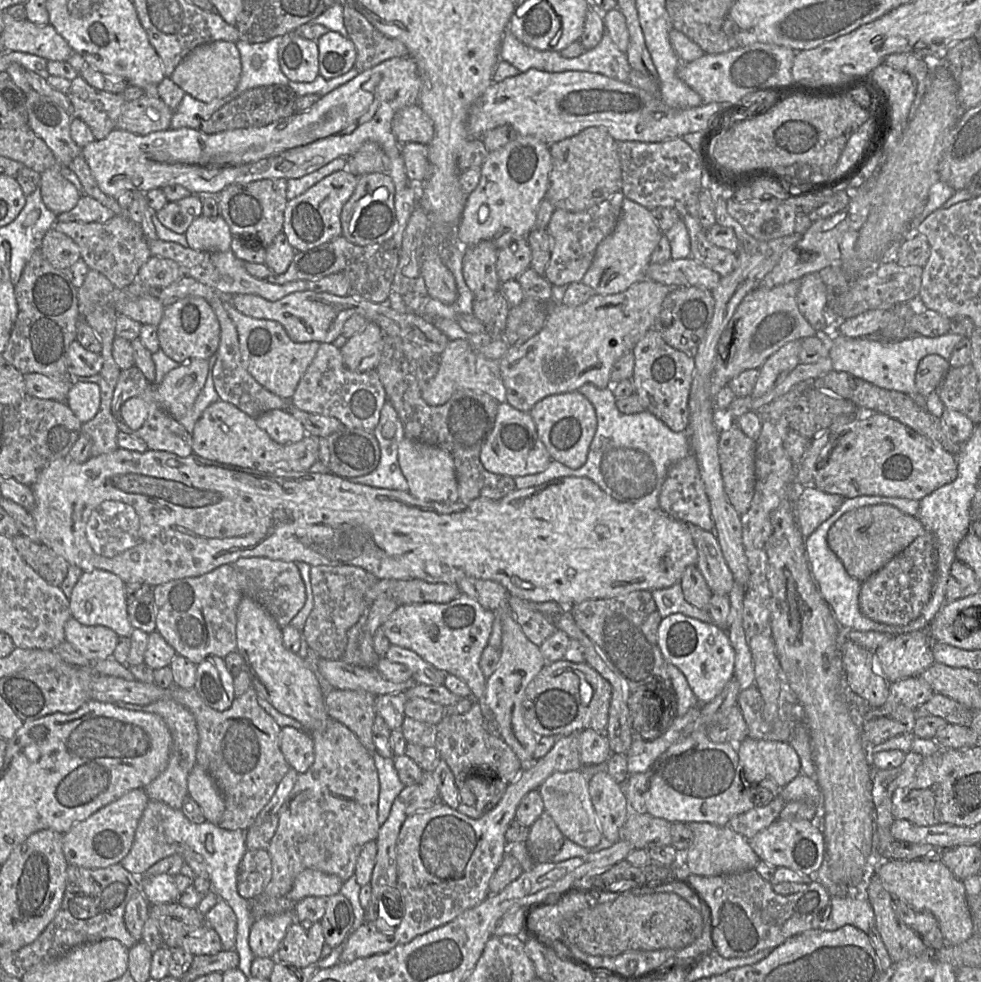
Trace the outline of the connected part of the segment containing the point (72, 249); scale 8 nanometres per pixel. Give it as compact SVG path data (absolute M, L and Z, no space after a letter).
M50 229L43 237L39 249L46 260L56 269L65 270L80 258L78 245L68 236Z

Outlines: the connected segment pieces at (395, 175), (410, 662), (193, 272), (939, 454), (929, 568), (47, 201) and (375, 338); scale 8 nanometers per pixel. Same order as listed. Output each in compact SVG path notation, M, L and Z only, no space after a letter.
M411 56L395 57L378 64L373 68L370 68L366 71L359 73L358 76L356 76L349 82L345 83L344 85L334 89L333 91L329 92L325 96L321 97L320 100L317 103L315 103L310 109L304 112L295 113L290 117L278 120L276 122L273 122L263 127L235 129L235 130L223 131L215 134L207 134L202 132L200 129L169 128L163 131L152 132L147 135L138 135L126 130L115 128L105 138L101 140L95 140L87 144L86 146L82 147L81 156L85 159L86 163L88 164L90 171L92 173L92 176L97 182L97 185L100 188L100 190L106 195L113 197L115 199L117 199L126 191L147 193L152 189L164 189L165 187L171 186L171 185L183 186L184 188L189 190L192 193L192 195L218 195L225 188L233 184L247 184L247 183L265 180L265 179L286 179L286 180L299 179L301 177L304 177L310 173L313 173L319 170L320 168L327 165L331 161L335 160L336 158L351 156L366 141L374 141L382 147L383 151L389 158L388 174L391 176L395 185L394 203L395 203L395 210L396 210L396 218L398 222L396 233L392 239L396 242L396 244L398 245L398 248L401 248L403 234L406 229L408 220L413 210L415 209L415 207L419 204L419 192L418 192L418 185L415 184L413 181L411 181L406 174L404 159L402 157L402 152L401 152L402 144L400 144L396 140L392 132L391 124L392 124L394 115L399 110L401 110L402 108L408 105L418 104L418 98L419 98L421 87L422 87L422 80L418 71L417 64L414 61L414 59Z
M390 645L384 658L391 662L406 666L412 673L412 679L417 684L438 686L443 685L447 672L436 669L433 665L423 660L415 652Z
M158 238L147 242L152 256L176 262L182 268L184 276L189 276L225 295L252 294L275 302L291 293L307 290L307 283L310 282L294 281L284 285L277 285L259 280L247 272L245 263L248 262L238 259L231 250L226 252L196 251L174 242L162 241Z
M862 413L858 420L832 445L827 457L817 464L813 486L846 498L881 496L920 500L957 478L956 456L936 445L898 420L881 413Z
M924 532L862 583L859 594L861 612L873 621L893 626L904 626L916 620L931 598L936 569L934 539L930 533Z
M56 163L42 172L38 186L43 203L56 215L72 210L84 195L73 183L62 177L61 167Z
M368 321L365 328L349 338L340 349L345 367L356 373L376 369L382 355L384 335L379 325Z

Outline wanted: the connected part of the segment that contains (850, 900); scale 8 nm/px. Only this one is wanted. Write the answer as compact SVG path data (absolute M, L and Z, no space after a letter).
M831 896L830 905L823 910L823 920L811 930L834 931L853 926L864 933L875 927L873 908L865 896Z

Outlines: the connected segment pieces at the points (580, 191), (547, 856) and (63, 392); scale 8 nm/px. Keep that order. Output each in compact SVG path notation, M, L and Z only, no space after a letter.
M589 127L549 146L552 168L546 198L555 209L587 210L621 191L622 171L617 142L603 127Z
M544 811L529 828L529 835L525 844L535 863L546 863L551 862L564 841L565 837L554 820Z
M37 373L24 375L24 381L27 396L56 402L65 402L74 384L74 381L54 380Z

